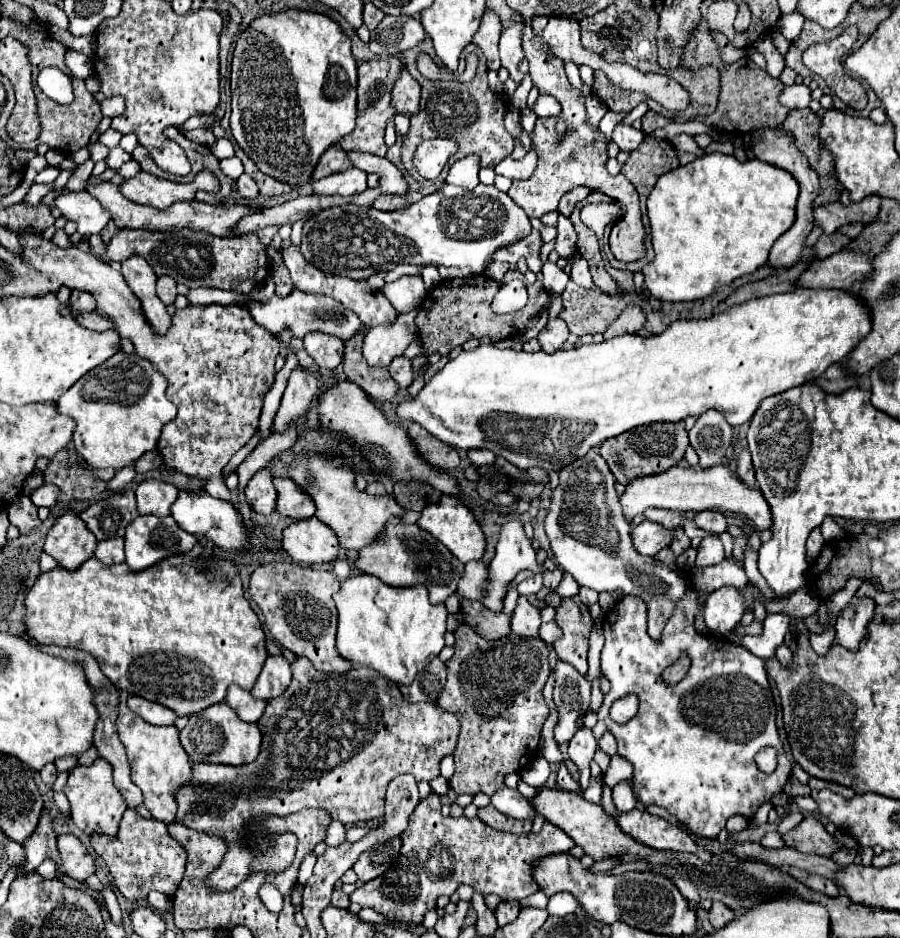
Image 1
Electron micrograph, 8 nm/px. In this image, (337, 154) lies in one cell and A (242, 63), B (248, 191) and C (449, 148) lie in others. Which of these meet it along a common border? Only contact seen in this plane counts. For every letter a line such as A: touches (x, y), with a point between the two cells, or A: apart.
A: touches (319, 158)
B: apart
C: apart

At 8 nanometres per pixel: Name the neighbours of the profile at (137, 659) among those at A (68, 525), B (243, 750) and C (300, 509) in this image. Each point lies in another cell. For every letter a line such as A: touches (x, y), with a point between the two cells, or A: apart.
A: touches (78, 567)
B: touches (206, 707)
C: apart

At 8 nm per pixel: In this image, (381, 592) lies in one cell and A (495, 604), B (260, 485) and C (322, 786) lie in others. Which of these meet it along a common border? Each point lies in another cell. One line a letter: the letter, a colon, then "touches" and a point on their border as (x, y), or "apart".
A: apart
B: apart
C: touches (377, 673)

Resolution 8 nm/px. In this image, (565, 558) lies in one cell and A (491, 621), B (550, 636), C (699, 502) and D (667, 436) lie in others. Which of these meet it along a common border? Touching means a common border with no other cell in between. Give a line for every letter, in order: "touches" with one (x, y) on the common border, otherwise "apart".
A: apart
B: apart
C: touches (622, 511)
D: touches (607, 464)

